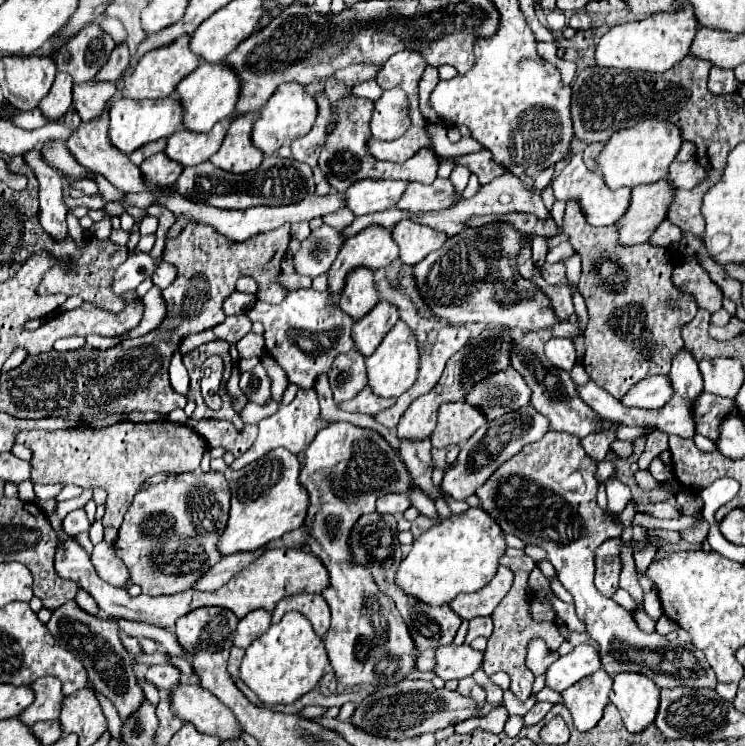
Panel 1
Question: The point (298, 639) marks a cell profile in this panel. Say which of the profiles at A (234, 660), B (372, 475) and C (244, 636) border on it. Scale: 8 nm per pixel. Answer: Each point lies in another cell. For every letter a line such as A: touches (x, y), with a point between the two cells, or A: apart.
A: touches (240, 662)
B: touches (326, 652)
C: touches (257, 637)

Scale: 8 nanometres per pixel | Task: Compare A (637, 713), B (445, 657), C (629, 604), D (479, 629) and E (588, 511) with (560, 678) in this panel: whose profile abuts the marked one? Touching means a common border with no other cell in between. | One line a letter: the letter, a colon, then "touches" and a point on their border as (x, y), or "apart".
A: apart
B: apart
C: apart
D: apart
E: touches (599, 658)

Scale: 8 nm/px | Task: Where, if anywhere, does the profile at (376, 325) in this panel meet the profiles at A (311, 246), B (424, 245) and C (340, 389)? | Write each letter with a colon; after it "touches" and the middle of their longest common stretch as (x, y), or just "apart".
A: apart
B: apart
C: touches (359, 352)

